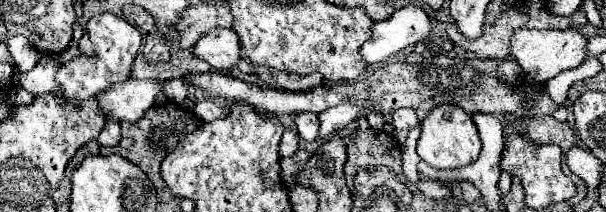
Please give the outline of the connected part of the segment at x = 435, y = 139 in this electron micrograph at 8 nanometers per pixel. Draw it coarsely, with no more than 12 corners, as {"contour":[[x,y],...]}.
{"contour":[[454,103],[430,109],[418,155],[454,169],[480,155],[472,117]]}

